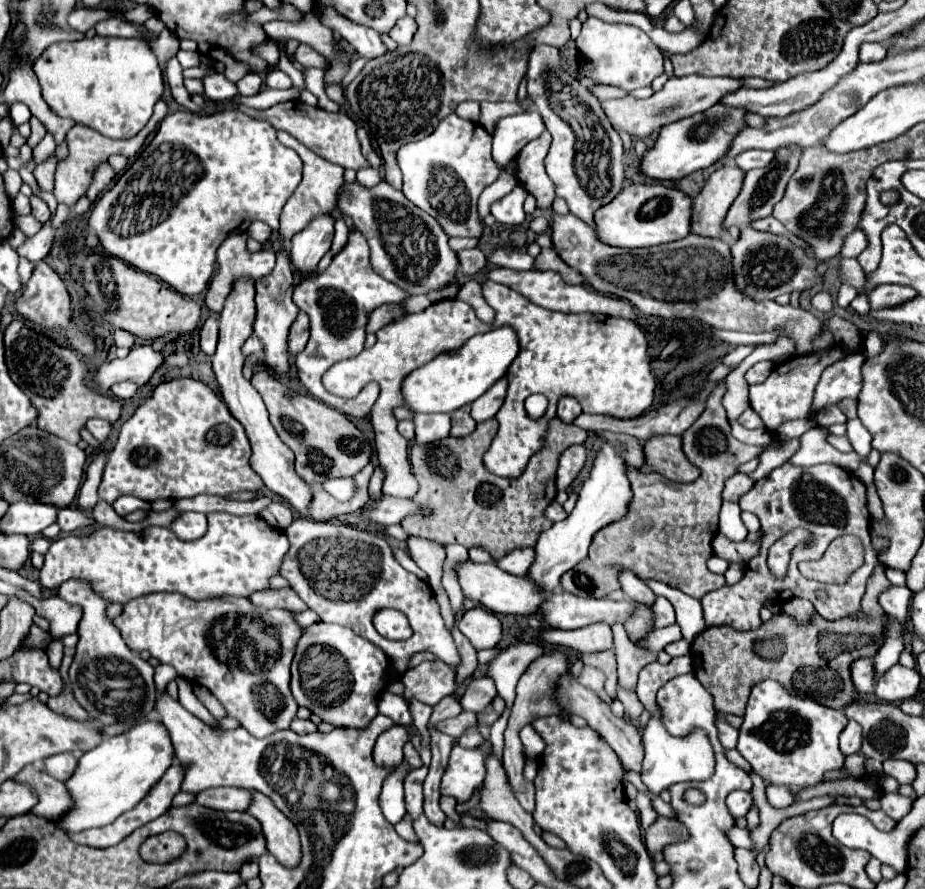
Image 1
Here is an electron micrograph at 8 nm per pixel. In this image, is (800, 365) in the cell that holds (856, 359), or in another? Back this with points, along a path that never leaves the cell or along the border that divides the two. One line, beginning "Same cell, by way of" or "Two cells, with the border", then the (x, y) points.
Two cells, with the border (812, 415), (810, 409), (812, 408), (815, 388), (823, 370), (833, 364), (833, 362), (847, 356), (849, 352)

